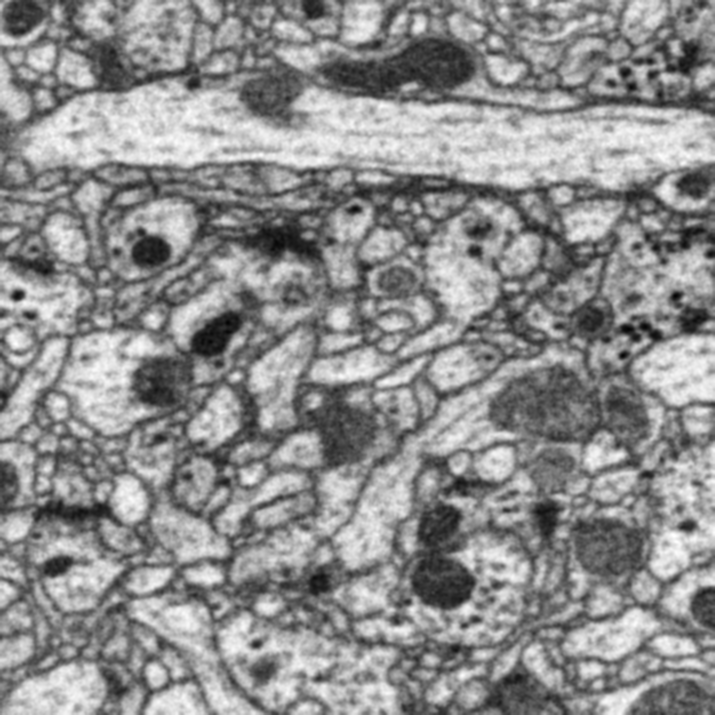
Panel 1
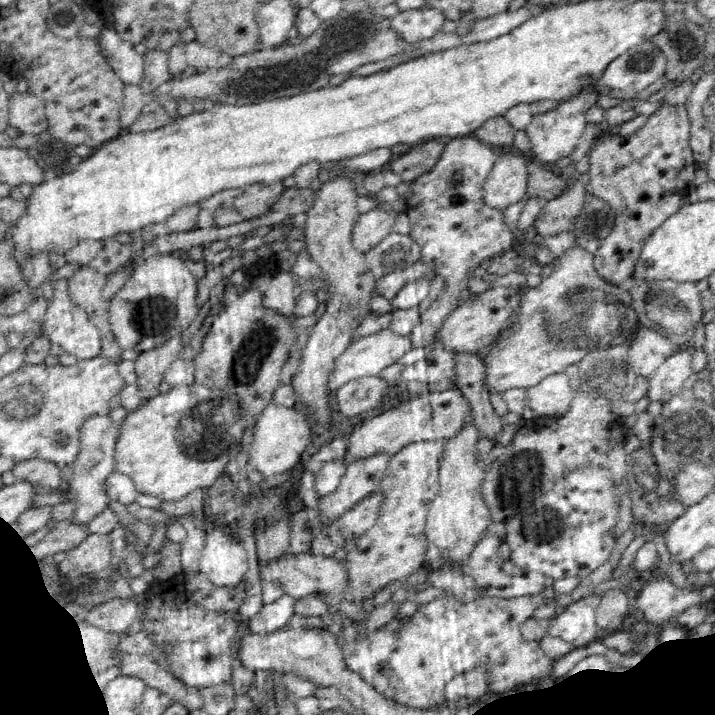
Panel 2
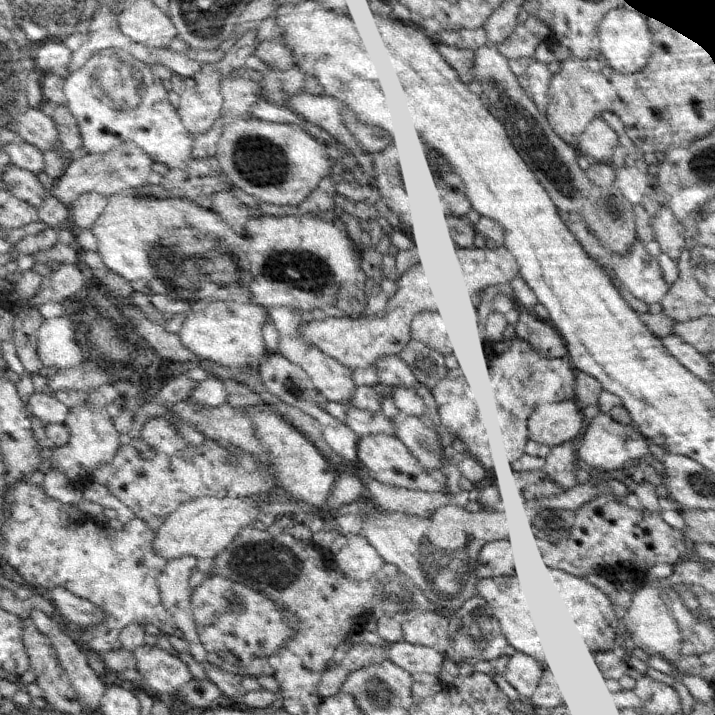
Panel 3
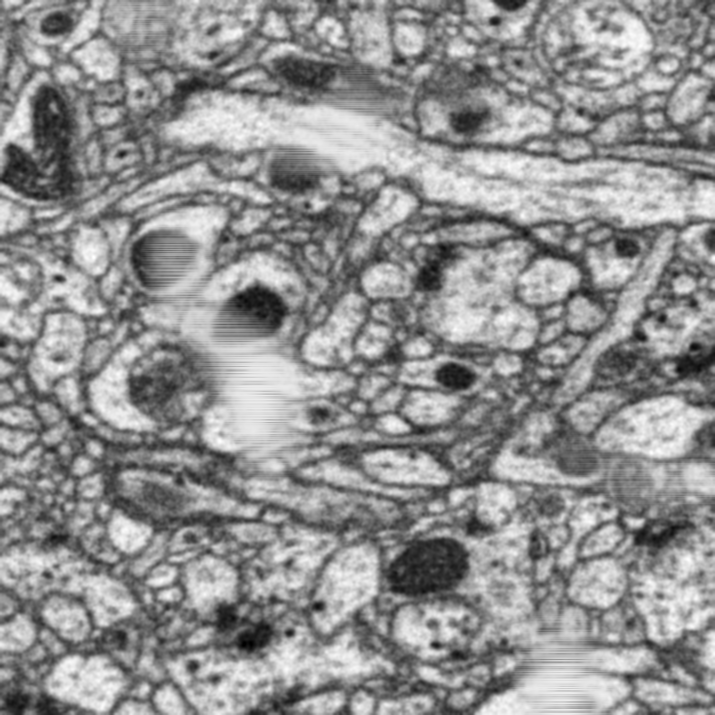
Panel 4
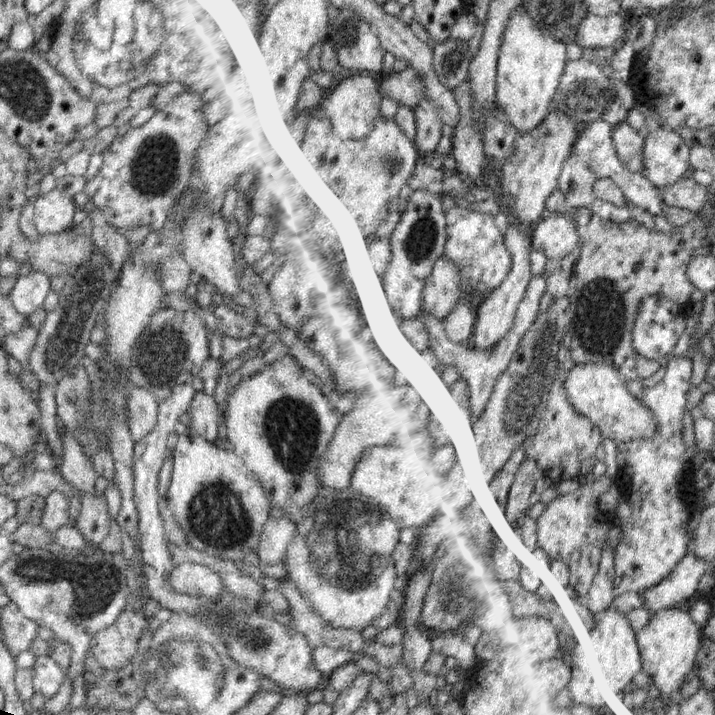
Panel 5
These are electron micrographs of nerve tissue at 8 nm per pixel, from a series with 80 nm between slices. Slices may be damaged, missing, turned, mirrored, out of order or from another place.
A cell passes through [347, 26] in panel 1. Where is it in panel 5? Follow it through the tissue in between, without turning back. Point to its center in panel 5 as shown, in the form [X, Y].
[53, 211]

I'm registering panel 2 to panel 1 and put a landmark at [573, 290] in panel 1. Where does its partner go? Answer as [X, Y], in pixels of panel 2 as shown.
[564, 205]

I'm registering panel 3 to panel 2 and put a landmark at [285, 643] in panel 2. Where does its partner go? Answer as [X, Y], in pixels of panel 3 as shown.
[18, 427]

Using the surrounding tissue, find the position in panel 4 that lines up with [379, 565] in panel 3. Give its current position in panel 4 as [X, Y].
[512, 493]

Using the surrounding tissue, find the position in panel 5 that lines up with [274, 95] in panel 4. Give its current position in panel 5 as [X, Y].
[85, 369]

